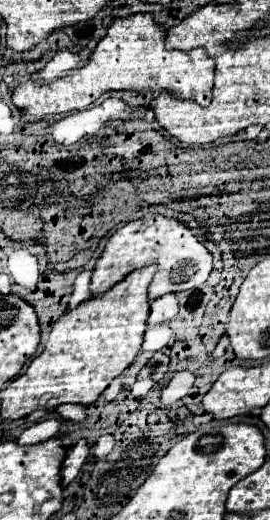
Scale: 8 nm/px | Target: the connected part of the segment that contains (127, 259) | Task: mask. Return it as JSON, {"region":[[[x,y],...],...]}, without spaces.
{"region":[[[156,214],[152,218],[140,218],[126,222],[120,230],[116,230],[102,252],[102,256],[96,262],[96,268],[92,272],[92,294],[102,294],[114,284],[118,284],[126,274],[130,274],[136,268],[144,268],[148,264],[158,264],[156,272],[156,284],[154,292],[150,292],[150,298],[164,296],[168,292],[182,292],[200,286],[208,280],[212,272],[212,254],[206,250],[206,246],[198,240],[194,230],[176,218],[168,218],[162,214]]]}

